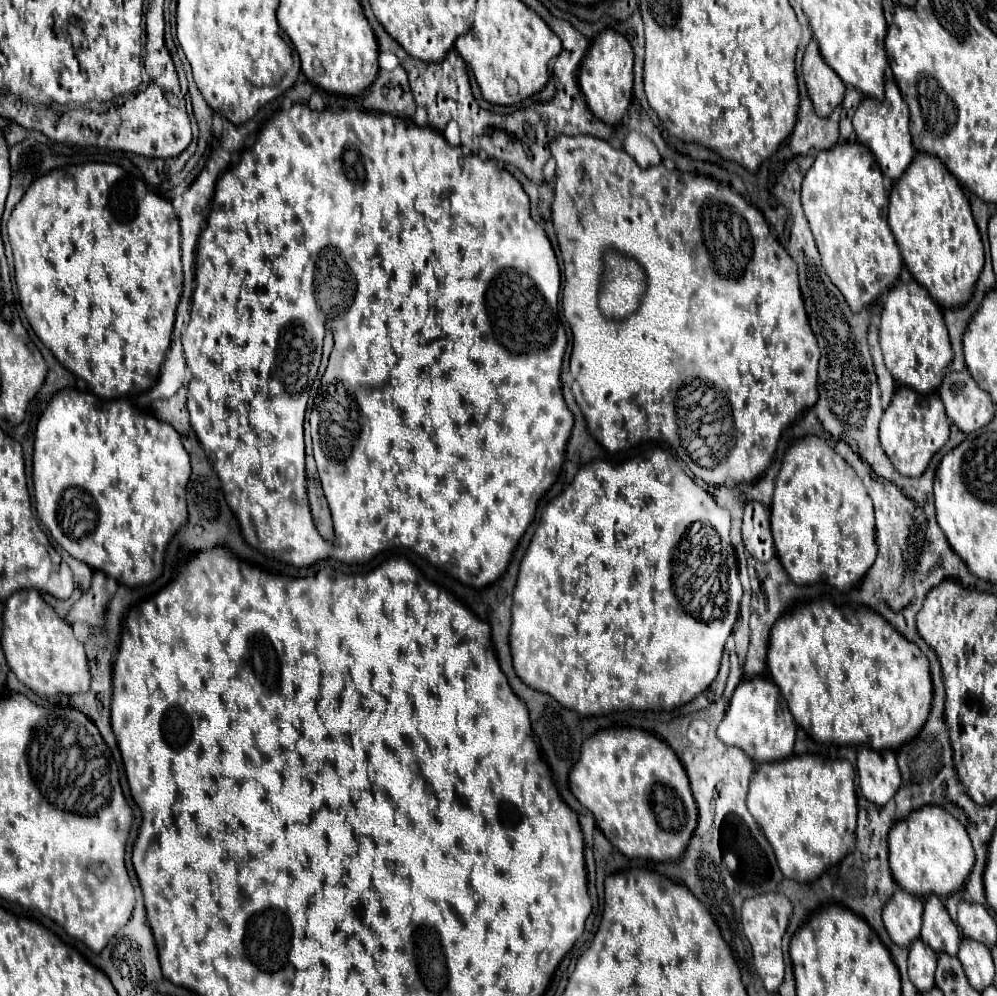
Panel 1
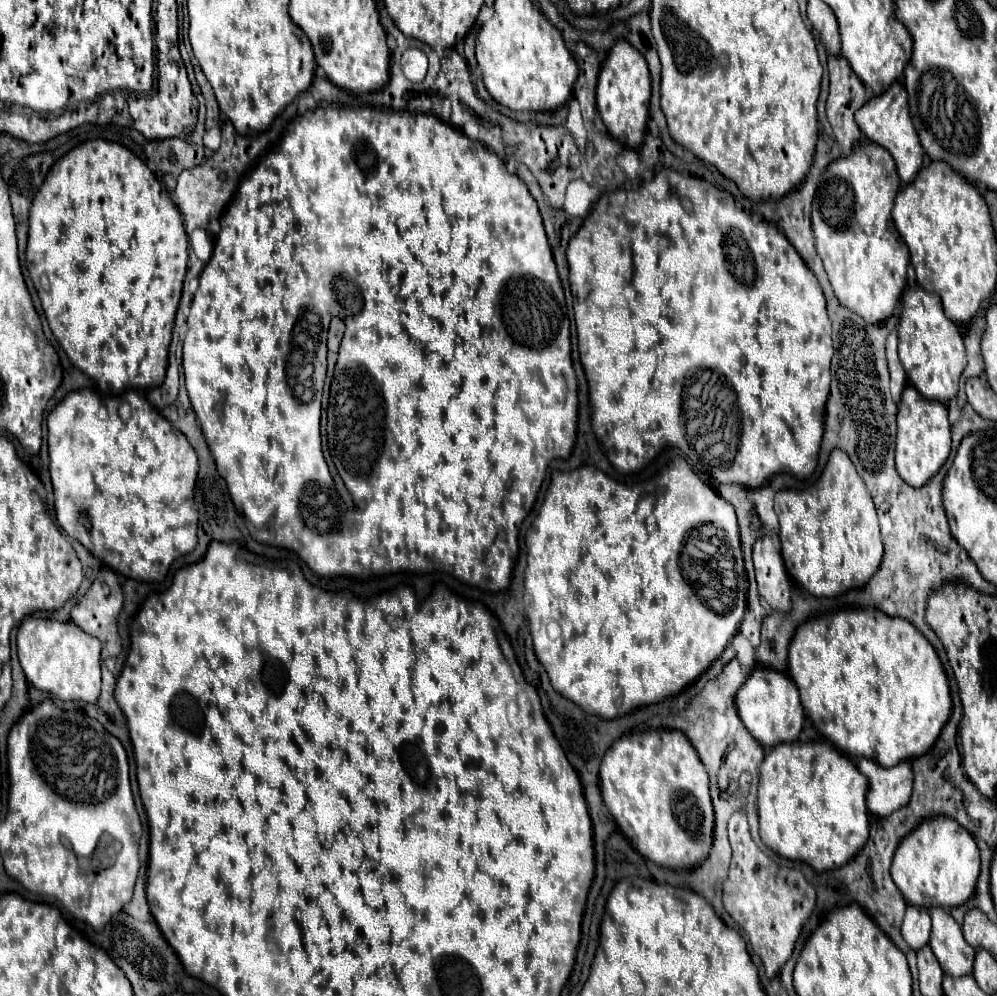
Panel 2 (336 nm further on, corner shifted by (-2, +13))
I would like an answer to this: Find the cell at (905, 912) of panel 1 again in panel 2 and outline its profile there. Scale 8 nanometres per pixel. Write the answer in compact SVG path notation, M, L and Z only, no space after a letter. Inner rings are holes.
M909 904L907 912L905 912L905 920L903 920L901 932L903 932L903 938L907 940L907 944L915 952L925 948L929 944L929 932L931 932L929 912L925 908Z

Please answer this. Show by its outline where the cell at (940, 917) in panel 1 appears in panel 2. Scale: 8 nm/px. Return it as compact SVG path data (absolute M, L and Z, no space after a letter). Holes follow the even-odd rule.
M931 908L931 950L939 960L941 968L949 976L963 976L973 972L975 948L963 940L961 926L945 908Z

